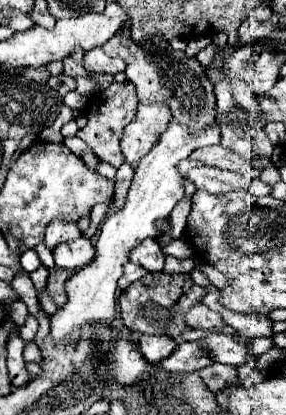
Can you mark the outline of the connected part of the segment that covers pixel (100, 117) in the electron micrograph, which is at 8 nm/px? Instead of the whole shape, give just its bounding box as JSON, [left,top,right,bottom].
[77,81,137,169]

